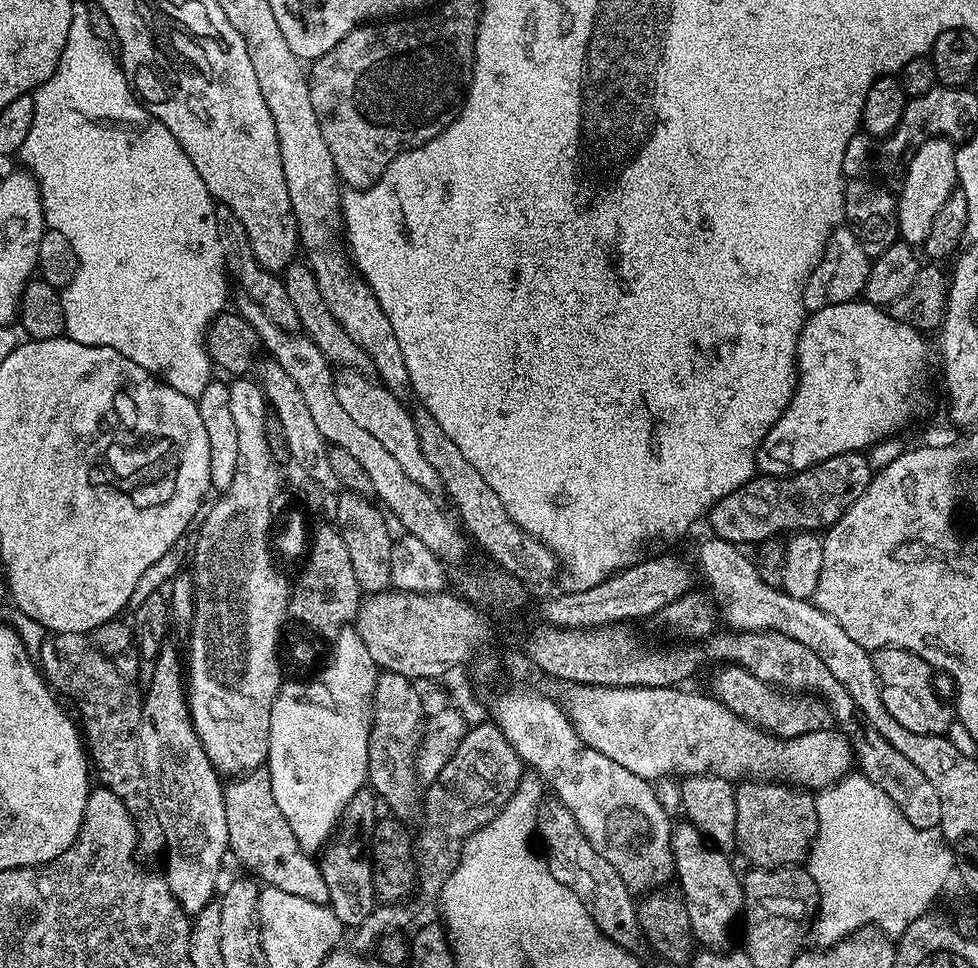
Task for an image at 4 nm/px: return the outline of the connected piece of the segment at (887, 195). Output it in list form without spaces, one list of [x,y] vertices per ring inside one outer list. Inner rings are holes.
[[[924,96],[913,97],[904,107],[904,117],[899,127],[891,135],[879,140],[862,132],[853,133],[847,141],[843,158],[845,179],[844,213],[845,219],[859,237],[863,249],[870,258],[881,256],[890,245],[897,241],[896,231],[896,182],[890,179],[905,154],[924,142],[925,139],[943,136],[956,138],[956,128],[940,128],[944,120],[916,120],[924,116]]]

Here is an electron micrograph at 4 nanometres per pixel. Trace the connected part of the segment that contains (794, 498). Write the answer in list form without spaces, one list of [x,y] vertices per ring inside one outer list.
[[[858,450],[842,451],[837,455],[828,456],[820,463],[812,464],[810,467],[804,468],[800,472],[789,473],[787,476],[765,476],[763,474],[753,476],[752,479],[747,480],[738,490],[734,490],[734,494],[726,494],[726,498],[722,498],[719,502],[717,502],[717,504],[712,505],[712,507],[708,509],[706,513],[706,521],[708,520],[709,526],[712,527],[712,530],[710,530],[711,535],[718,539],[728,540],[730,543],[737,546],[743,545],[743,540],[745,540],[748,544],[753,544],[753,546],[756,546],[759,545],[761,541],[768,541],[779,537],[782,535],[780,534],[782,532],[788,532],[787,534],[797,531],[814,532],[817,531],[820,526],[822,526],[821,528],[832,527],[832,525],[839,520],[841,514],[848,509],[854,501],[861,496],[862,493],[865,492],[866,488],[869,484],[871,484],[874,478],[874,472],[871,472],[870,464],[864,455],[866,454]]]

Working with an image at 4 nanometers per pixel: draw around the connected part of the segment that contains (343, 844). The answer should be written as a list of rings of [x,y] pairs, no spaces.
[[[365,786],[358,789],[352,800],[348,803],[347,808],[344,809],[344,815],[342,817],[344,833],[340,837],[337,835],[323,849],[322,855],[318,860],[320,873],[328,887],[328,904],[333,914],[340,919],[341,925],[344,926],[348,926],[348,924],[351,924],[351,926],[360,925],[363,919],[369,917],[378,905],[378,889],[372,881],[370,852],[366,847],[365,841],[363,844],[362,841],[356,840],[355,836],[356,827],[359,824],[372,826],[377,823],[376,804],[378,805],[378,800],[371,787]]]

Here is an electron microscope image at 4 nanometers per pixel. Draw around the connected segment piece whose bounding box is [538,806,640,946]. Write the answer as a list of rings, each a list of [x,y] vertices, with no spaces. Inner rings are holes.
[[[556,806],[553,812],[548,812],[545,816],[543,813],[538,820],[538,836],[539,839],[540,836],[544,839],[544,844],[548,847],[546,863],[552,869],[554,878],[558,878],[562,886],[578,894],[596,925],[613,942],[632,946],[632,930],[628,928],[628,924],[640,922],[637,901],[632,901],[633,889],[618,874],[618,870],[614,870],[614,866],[610,866],[610,862],[606,862],[606,858],[602,858],[602,854],[594,850],[594,846],[590,846],[586,834],[582,834],[571,812],[563,806]]]

